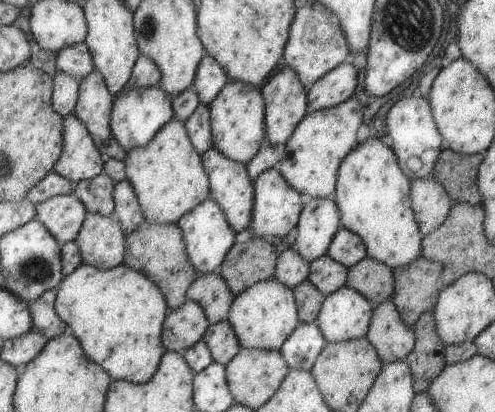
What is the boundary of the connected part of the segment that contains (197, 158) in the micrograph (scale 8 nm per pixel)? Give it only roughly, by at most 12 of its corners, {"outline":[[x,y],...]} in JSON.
{"outline":[[174,116],[127,150],[147,221],[176,223],[209,197],[201,155]]}

